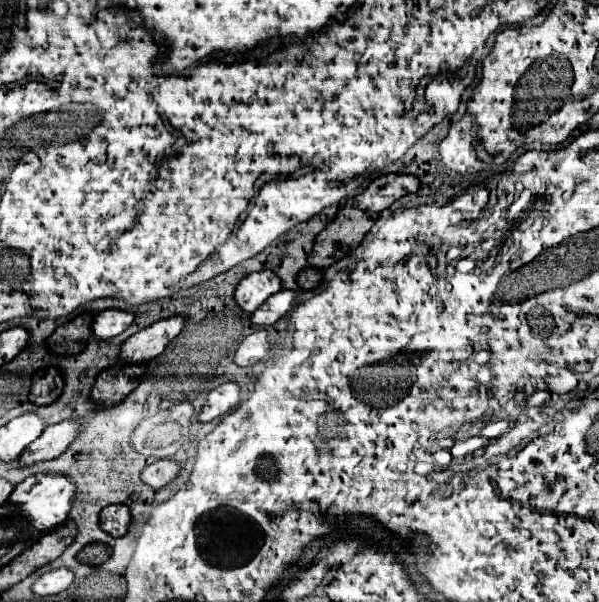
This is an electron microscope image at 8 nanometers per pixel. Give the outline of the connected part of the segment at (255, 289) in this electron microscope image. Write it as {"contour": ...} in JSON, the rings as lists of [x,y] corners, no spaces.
{"contour":[[[262,270],[256,274],[248,274],[246,278],[240,280],[238,288],[236,288],[236,302],[238,306],[252,314],[254,310],[258,310],[272,294],[278,294],[282,290],[282,282],[280,278],[276,278],[276,274],[272,274],[272,270]]]}

